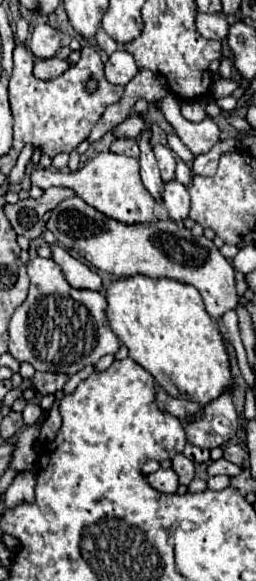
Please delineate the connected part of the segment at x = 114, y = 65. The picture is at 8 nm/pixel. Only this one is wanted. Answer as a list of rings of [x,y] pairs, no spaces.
[[[118,49],[116,53],[110,55],[108,63],[104,65],[104,71],[106,71],[106,79],[110,83],[126,85],[138,73],[138,65],[136,65],[134,57],[130,57],[130,53]]]

